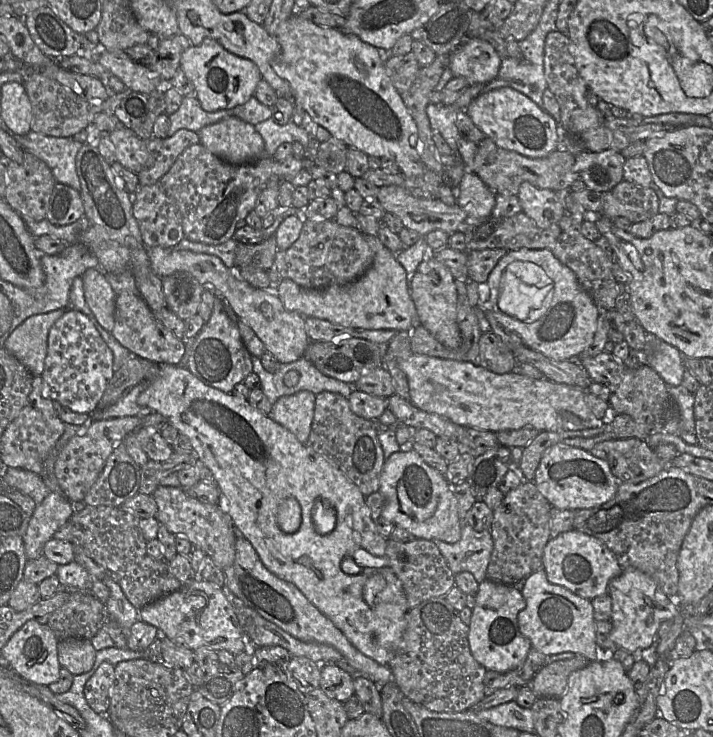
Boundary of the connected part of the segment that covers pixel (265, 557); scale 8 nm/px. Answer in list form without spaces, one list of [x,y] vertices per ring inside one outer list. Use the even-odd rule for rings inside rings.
[[[157,364],[155,372],[147,381],[147,387],[139,395],[138,405],[142,408],[149,408],[155,412],[162,414],[168,419],[168,423],[172,424],[181,434],[188,437],[193,447],[198,461],[201,461],[213,473],[215,480],[220,489],[220,503],[230,515],[235,528],[251,543],[256,550],[260,560],[264,566],[277,577],[293,583],[305,596],[314,604],[325,616],[327,616],[333,624],[346,636],[350,643],[365,656],[375,660],[382,665],[389,665],[395,656],[402,641],[402,637],[406,628],[406,615],[409,611],[407,598],[401,581],[397,578],[390,566],[385,567],[360,567],[362,570],[356,574],[348,574],[342,569],[342,562],[349,556],[354,556],[357,550],[365,550],[374,557],[384,557],[386,555],[387,540],[379,534],[371,516],[371,511],[365,503],[365,496],[360,489],[351,482],[328,458],[316,453],[306,444],[302,444],[293,433],[275,422],[269,415],[264,415],[250,403],[244,399],[234,396],[232,393],[225,393],[217,388],[211,387],[203,383],[195,375],[193,375],[187,367],[179,364]],[[289,497],[295,498],[301,506],[302,522],[300,528],[292,534],[283,532],[277,523],[277,511],[280,504]],[[318,502],[324,502],[331,506],[336,513],[336,526],[334,530],[322,535],[317,532],[313,520],[313,514],[316,511]]]

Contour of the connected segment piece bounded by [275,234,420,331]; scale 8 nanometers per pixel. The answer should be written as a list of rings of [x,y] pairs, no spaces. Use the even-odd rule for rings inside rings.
[[[364,236],[374,252],[374,261],[361,277],[346,285],[321,289],[307,289],[290,279],[281,279],[275,293],[285,308],[305,317],[327,320],[354,329],[410,331],[419,326],[420,321],[409,292],[406,270],[377,236]]]

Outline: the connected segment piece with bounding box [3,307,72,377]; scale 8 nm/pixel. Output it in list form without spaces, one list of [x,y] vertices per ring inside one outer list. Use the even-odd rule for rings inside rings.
[[[60,308],[28,317],[11,332],[3,348],[14,355],[35,377],[41,376],[45,367],[49,331],[68,309],[72,308]]]

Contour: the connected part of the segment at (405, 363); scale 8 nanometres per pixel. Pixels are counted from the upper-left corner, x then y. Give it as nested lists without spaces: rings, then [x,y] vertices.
[[[414,353],[400,362],[400,369],[407,377],[409,401],[415,407],[446,417],[462,427],[497,433],[531,426],[543,432],[562,430],[564,413],[572,413],[582,421],[596,419],[585,400],[587,390],[578,386],[556,383],[547,378],[530,378],[516,370],[506,374],[496,374],[471,362],[447,360]]]

